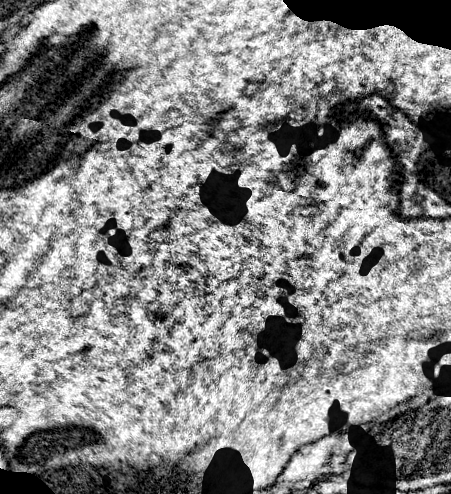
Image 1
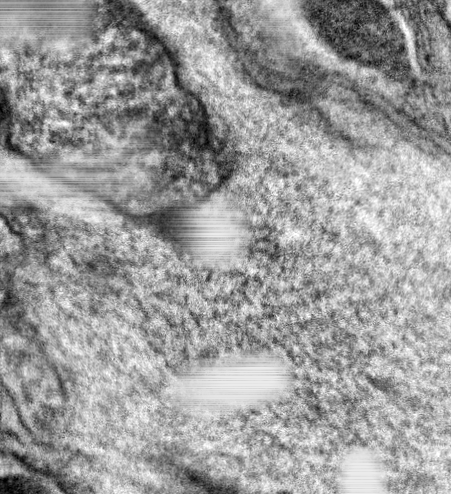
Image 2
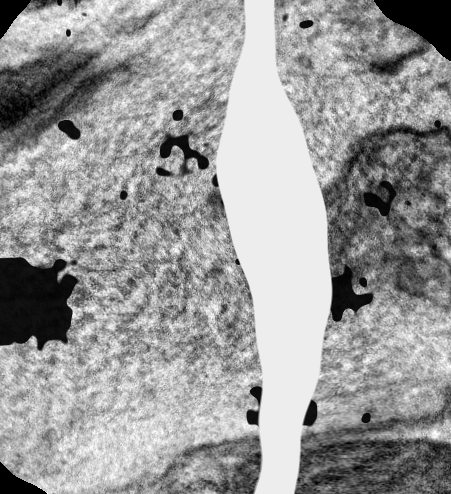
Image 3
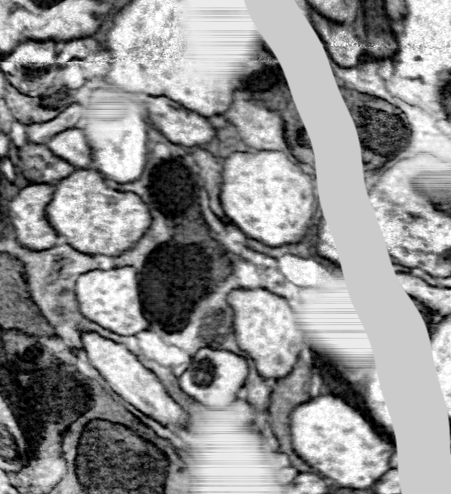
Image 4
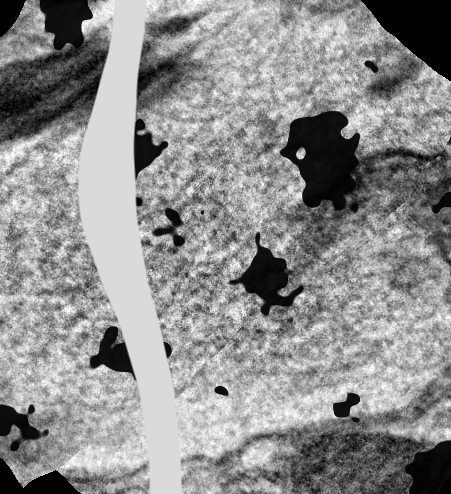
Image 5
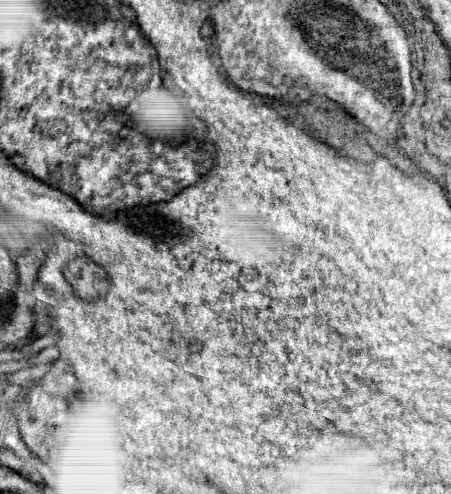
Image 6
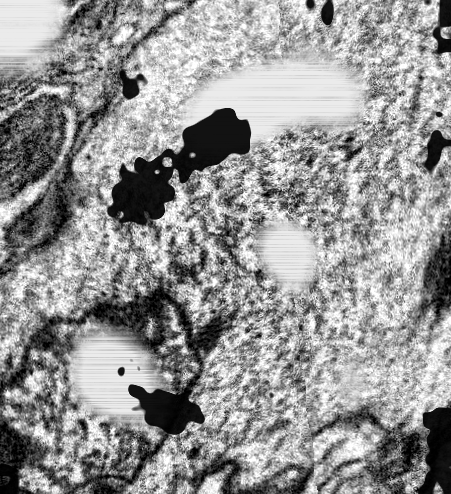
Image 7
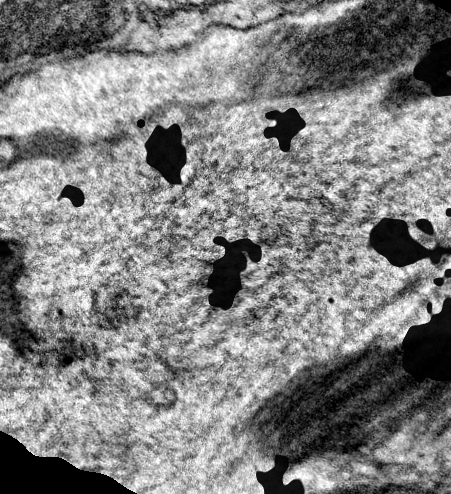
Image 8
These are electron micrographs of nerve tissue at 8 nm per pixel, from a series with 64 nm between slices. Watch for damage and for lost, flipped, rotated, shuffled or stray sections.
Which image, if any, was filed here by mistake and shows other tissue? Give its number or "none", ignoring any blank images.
4

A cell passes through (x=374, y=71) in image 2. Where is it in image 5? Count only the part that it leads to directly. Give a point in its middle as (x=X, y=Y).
(x=359, y=474)

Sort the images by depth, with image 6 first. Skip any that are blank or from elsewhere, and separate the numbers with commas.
6, 2, 7, 3, 5, 1, 8

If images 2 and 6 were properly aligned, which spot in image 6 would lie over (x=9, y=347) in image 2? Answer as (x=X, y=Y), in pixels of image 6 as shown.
(x=24, y=379)

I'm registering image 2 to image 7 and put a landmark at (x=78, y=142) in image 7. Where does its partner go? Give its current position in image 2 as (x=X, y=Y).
(x=355, y=81)

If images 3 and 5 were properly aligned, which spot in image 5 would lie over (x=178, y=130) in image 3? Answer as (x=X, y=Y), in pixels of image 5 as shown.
(x=237, y=142)

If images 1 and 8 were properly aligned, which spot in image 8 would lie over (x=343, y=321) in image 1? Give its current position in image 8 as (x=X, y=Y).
(x=134, y=181)

